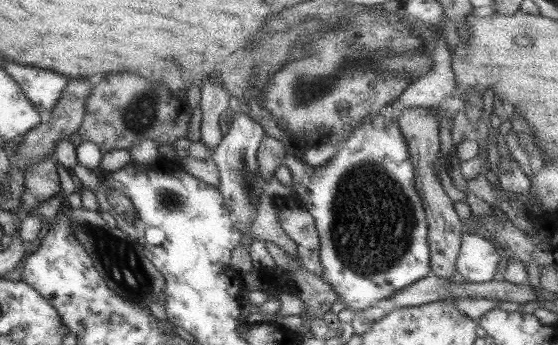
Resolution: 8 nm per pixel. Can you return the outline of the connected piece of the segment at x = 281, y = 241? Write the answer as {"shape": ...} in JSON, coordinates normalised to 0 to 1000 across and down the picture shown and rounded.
{"shape":[[[471,557],[462,583],[459,632],[448,661],[439,661],[441,672],[432,681],[428,710],[446,716],[455,693],[470,704],[477,696],[477,701],[487,701],[495,716],[505,722],[520,751],[536,757],[530,707],[505,672],[505,661],[498,649],[496,614],[487,600],[489,574]]]}

